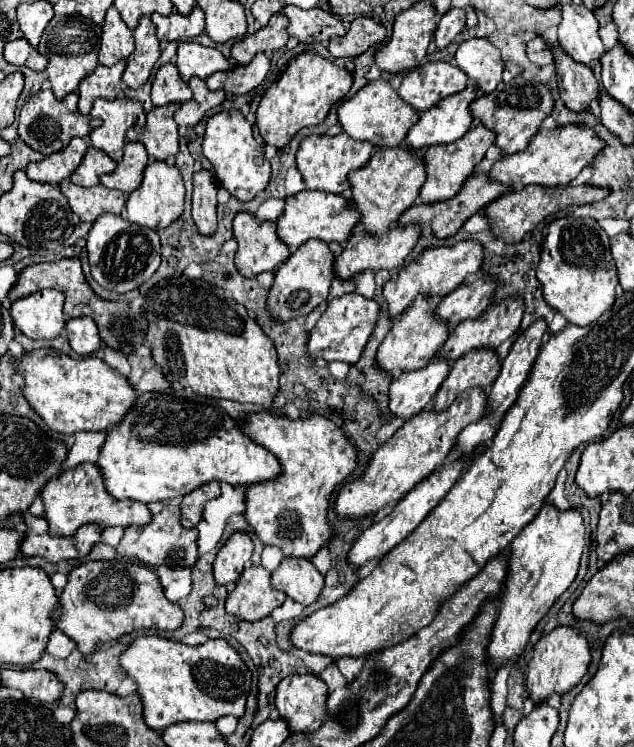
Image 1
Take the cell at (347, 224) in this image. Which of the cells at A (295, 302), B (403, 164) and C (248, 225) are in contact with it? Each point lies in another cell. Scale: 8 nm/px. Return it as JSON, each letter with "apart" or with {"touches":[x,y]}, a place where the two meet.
{"A":{"touches":[308,240]},"B":{"touches":[356,209]},"C":{"touches":[281,238]}}

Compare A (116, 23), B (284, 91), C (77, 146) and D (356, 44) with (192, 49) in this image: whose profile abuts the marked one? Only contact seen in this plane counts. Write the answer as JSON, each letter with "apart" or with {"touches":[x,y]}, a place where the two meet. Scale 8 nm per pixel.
{"A":"apart","B":"apart","C":"apart","D":"apart"}

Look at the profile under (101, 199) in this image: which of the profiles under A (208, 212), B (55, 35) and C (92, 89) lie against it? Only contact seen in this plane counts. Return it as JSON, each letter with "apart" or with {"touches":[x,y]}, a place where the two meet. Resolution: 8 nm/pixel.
{"A":"apart","B":"apart","C":"apart"}

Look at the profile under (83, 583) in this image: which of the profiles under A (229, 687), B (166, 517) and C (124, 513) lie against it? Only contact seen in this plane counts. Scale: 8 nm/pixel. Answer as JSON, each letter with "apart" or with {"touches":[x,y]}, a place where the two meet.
{"A":{"touches":[148,631]},"B":{"touches":[137,561]},"C":"apart"}

